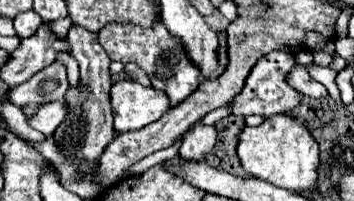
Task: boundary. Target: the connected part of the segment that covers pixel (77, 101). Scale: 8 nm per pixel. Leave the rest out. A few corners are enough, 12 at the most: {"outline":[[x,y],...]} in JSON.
{"outline":[[71,25],[81,83],[53,139],[87,171],[113,141],[111,59]]}

